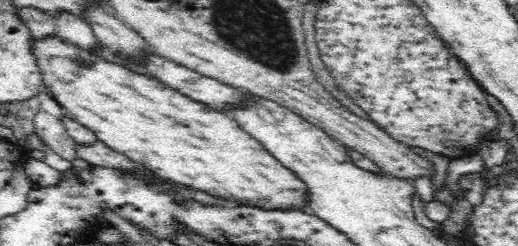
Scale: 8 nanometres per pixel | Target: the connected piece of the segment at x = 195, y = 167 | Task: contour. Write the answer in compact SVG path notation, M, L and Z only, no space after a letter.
M57 36L38 39L34 42L33 52L36 56L36 63L38 64L41 75L44 79L44 89L49 95L51 95L57 103L62 106L63 113L67 117L83 123L85 127L88 127L95 133L95 137L99 137L105 145L117 149L119 153L125 153L129 159L141 163L143 167L151 169L155 175L159 177L165 177L165 179L171 179L175 183L183 183L183 185L189 185L193 189L199 189L199 191L205 191L213 197L221 197L221 199L231 199L235 204L254 206L255 208L265 210L289 210L300 209L306 207L309 203L308 187L303 180L300 180L292 169L289 169L285 165L281 165L259 142L251 137L247 132L239 127L239 124L235 123L235 120L231 119L230 115L223 111L218 111L212 108L209 104L195 101L190 97L181 95L177 90L171 88L168 85L157 81L149 76L145 77L145 74L139 75L139 72L130 70L123 67L121 64L115 62L109 62L107 59L101 59L94 55L93 52L89 52L84 48L79 48L73 44L64 41Z

